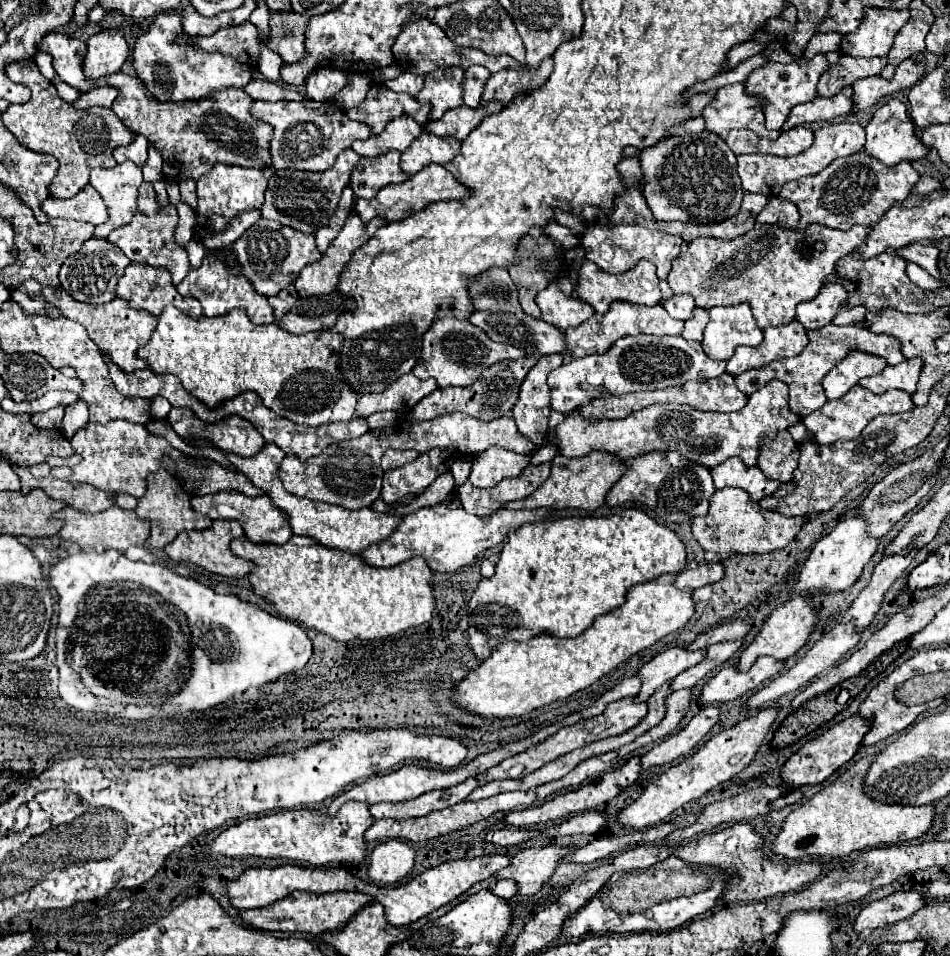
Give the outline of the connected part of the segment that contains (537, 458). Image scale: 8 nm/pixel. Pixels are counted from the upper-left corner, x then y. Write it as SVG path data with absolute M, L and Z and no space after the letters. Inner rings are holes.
M545 445L545 447L541 447L541 449L533 455L531 463L533 463L533 465L549 463L549 461L553 461L553 457L555 457L555 455L557 455L557 447L553 447L553 445Z

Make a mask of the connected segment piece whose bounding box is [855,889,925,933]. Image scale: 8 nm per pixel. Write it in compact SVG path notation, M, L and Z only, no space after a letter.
M897 891L889 897L871 901L857 917L855 931L861 933L865 929L881 929L893 925L895 921L907 919L925 907L925 897L919 891Z

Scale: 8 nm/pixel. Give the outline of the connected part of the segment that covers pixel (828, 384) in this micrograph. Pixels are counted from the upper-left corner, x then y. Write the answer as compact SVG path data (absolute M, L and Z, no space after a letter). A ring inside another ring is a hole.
M849 353L837 367L833 367L825 377L823 377L823 391L827 401L841 399L853 385L857 385L859 379L877 375L887 367L885 359L869 355L869 353Z

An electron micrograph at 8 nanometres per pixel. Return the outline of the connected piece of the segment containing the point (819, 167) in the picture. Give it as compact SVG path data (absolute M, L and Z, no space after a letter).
M825 123L819 131L815 131L815 141L813 145L797 155L797 157L773 157L773 155L739 155L737 157L737 171L743 183L743 189L749 193L761 193L765 197L777 197L781 187L787 181L807 177L821 173L831 161L839 157L847 157L851 153L863 151L865 147L865 129L857 123Z

